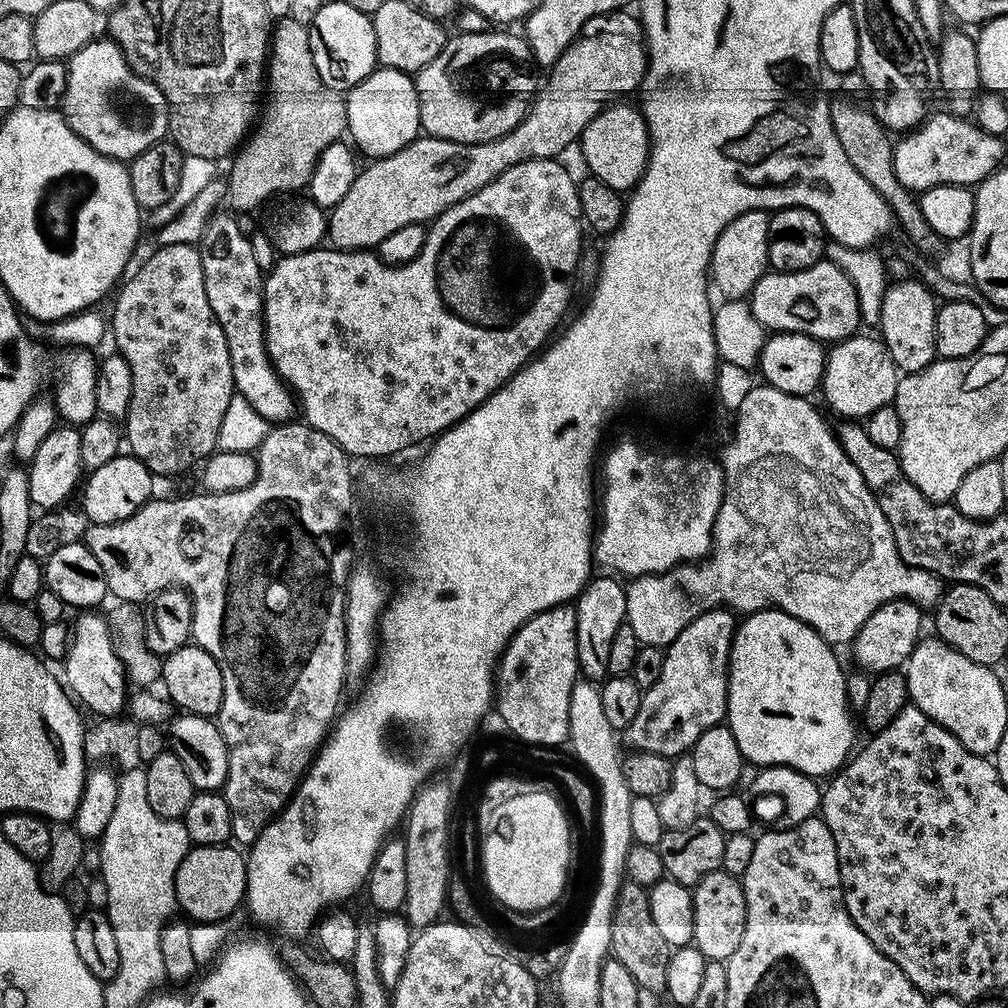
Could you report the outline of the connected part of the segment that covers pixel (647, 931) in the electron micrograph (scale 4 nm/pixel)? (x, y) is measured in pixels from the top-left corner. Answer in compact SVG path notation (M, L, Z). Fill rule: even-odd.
M626 882L621 886L610 921L610 952L620 960L645 993L664 992L670 946L664 941L661 926L652 921L652 901L645 885Z

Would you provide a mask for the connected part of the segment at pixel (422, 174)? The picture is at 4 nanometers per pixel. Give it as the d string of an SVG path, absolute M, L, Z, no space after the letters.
M617 10L607 12L601 16L590 18L582 26L579 36L573 40L571 46L563 52L558 58L558 62L552 65L547 73L548 81L543 81L542 87L537 91L527 114L524 115L524 121L514 130L510 130L504 136L500 136L496 140L487 140L481 144L463 144L462 142L454 142L446 138L438 138L437 136L429 136L421 134L416 139L411 140L402 150L398 150L389 156L382 156L368 162L368 165L361 167L354 178L354 186L350 186L350 190L346 193L346 198L342 198L342 202L338 202L338 206L334 206L330 210L328 216L327 239L330 241L331 247L341 250L372 250L380 245L382 238L390 238L390 234L394 234L394 230L398 230L402 226L410 226L411 224L427 225L429 222L441 216L450 206L454 206L458 202L462 202L470 194L474 194L478 190L482 190L482 186L486 186L490 182L494 182L494 178L501 176L506 170L510 170L510 166L518 166L527 160L551 160L559 157L559 152L564 152L568 147L575 145L579 141L580 135L584 133L584 127L593 120L599 112L603 112L613 102L619 101L627 92L635 93L639 89L640 84L644 81L644 70L648 66L648 53L646 51L646 41L644 38L644 25L640 23L635 15L631 16L631 11Z

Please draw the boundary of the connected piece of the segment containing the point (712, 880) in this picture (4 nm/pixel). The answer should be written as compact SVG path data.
M725 870L706 874L691 889L694 910L694 934L692 944L710 962L726 962L738 950L742 934L746 930L746 894L739 875L731 876Z

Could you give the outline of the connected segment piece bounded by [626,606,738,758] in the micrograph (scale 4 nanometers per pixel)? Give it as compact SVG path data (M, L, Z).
M723 606L697 613L667 645L662 674L658 674L658 682L643 693L638 714L634 714L634 722L626 729L626 736L636 752L676 758L679 752L687 753L693 749L699 736L708 728L725 723L728 715L728 660L732 657L732 637L736 635L738 620Z

